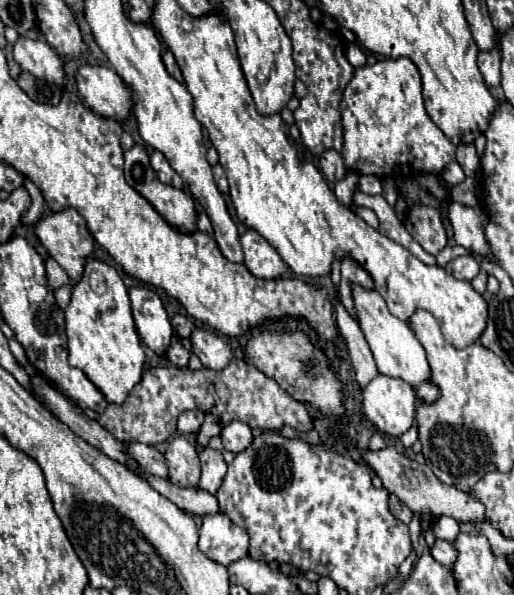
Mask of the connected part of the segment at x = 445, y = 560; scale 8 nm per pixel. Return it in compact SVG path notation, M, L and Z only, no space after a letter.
M437 539L435 547L431 549L431 555L435 561L443 563L443 567L447 567L447 569L451 569L451 563L455 563L455 547L451 547L449 541Z

